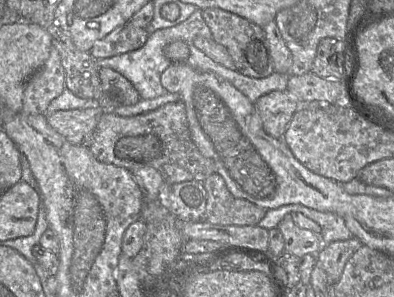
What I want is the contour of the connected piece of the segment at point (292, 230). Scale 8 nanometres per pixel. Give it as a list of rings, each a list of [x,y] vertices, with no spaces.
[[[290,214],[279,222],[277,228],[284,237],[284,251],[297,258],[302,258],[307,254],[317,254],[323,246],[319,234],[298,227]]]

